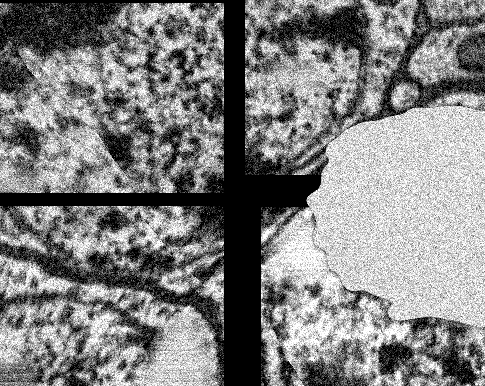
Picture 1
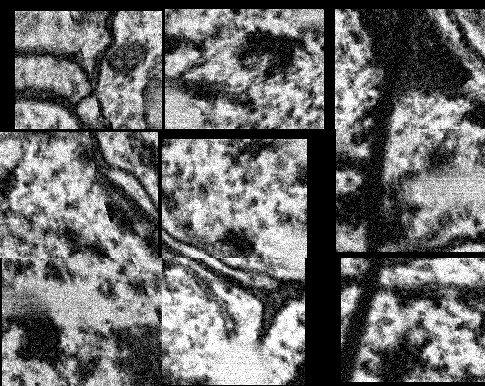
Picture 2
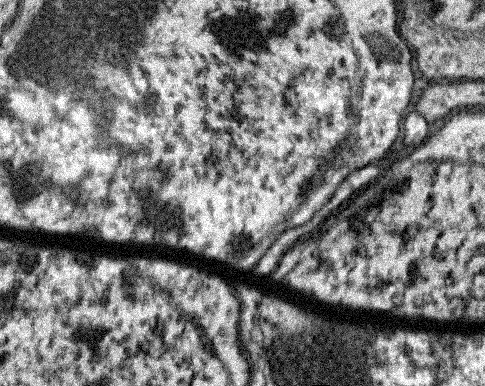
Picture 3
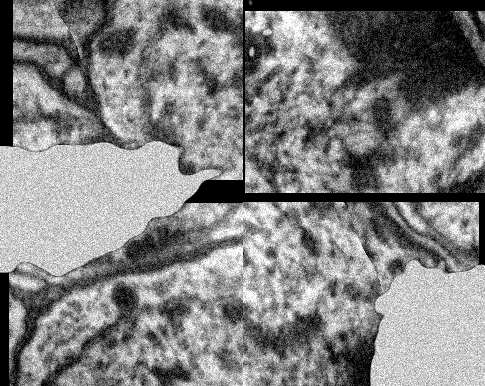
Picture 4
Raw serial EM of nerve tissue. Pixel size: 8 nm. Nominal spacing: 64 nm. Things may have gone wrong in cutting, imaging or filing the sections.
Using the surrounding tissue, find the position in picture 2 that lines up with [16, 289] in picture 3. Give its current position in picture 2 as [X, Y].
[479, 320]

